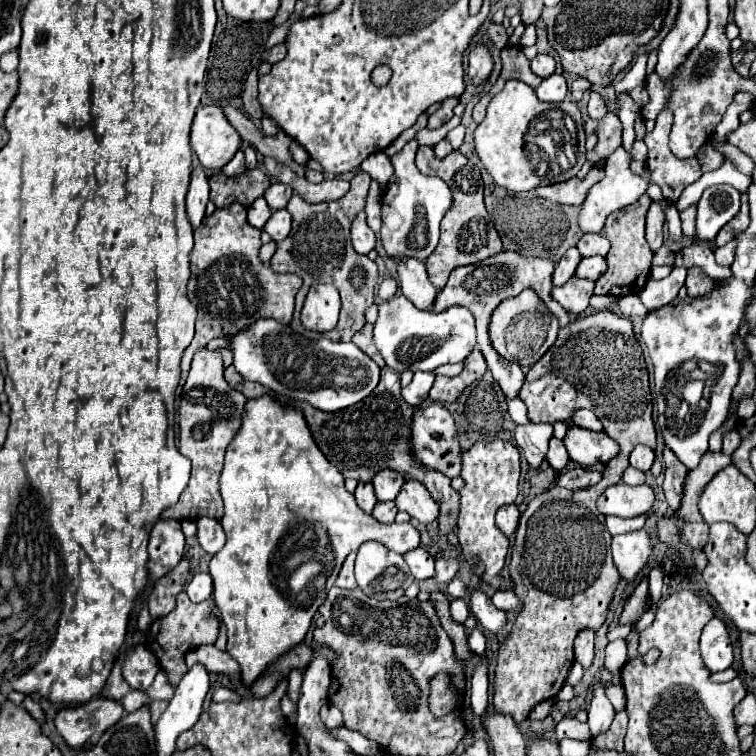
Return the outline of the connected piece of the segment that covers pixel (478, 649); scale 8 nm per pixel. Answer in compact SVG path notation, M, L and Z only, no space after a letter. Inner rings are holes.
M472 629L470 635L468 635L468 645L470 645L470 649L474 653L484 655L486 653L486 637L484 637L484 633L478 631L478 629Z

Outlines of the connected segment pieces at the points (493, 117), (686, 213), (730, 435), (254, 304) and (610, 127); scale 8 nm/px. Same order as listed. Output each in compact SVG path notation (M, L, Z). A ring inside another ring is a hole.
M514 79L506 81L504 89L490 101L484 121L474 131L474 145L476 145L476 153L478 153L480 161L484 163L486 171L492 175L496 185L500 185L508 191L520 193L520 191L530 191L538 185L550 185L550 183L564 181L564 179L570 179L576 175L578 167L584 163L584 157L574 159L574 163L568 163L568 165L574 165L574 167L570 167L570 171L566 171L566 167L562 167L560 173L554 173L550 167L548 153L542 151L532 141L528 141L528 137L526 137L526 131L534 125L534 121L538 121L538 117L546 115L546 111L554 111L554 107L550 107L550 103L538 101L532 87L528 87L522 81L514 81ZM542 161L548 163L548 167L544 171L540 171Z
M688 207L688 209L684 209L682 211L682 215L680 215L680 219L682 219L682 231L684 231L684 235L686 237L694 238L696 236L696 215L697 215L697 207Z
M736 429L724 434L722 452L731 455L740 445L741 437Z
M232 203L226 209L216 209L208 215L198 229L194 229L194 249L190 251L192 277L188 283L188 295L198 305L196 335L186 347L182 357L182 369L190 369L192 355L202 349L214 337L226 337L234 331L248 327L260 317L272 317L284 325L290 323L294 311L294 295L302 287L298 275L278 275L266 269L258 259L262 229L252 227L246 221L246 207Z
M608 111L602 119L586 117L584 129L586 129L586 135L594 133L598 137L596 147L586 151L586 159L592 165L596 165L602 159L608 159L614 153L614 149L618 149L622 145L622 125L614 111Z

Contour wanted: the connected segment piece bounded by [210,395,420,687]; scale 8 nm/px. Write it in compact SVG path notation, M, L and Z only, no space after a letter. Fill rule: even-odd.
M262 395L258 399L248 399L242 425L238 435L226 449L224 469L220 477L220 493L224 501L224 517L220 519L222 529L226 533L224 547L210 559L210 575L214 579L214 601L222 615L222 621L228 629L228 647L232 659L238 661L242 671L242 683L250 687L278 657L288 653L292 647L300 645L312 625L312 617L322 605L324 599L314 599L310 607L296 607L276 587L274 573L270 571L270 559L282 537L298 527L300 523L306 527L324 527L328 533L330 549L334 559L346 559L350 551L356 551L364 541L380 541L388 549L404 555L410 549L420 545L420 533L412 523L380 523L372 515L366 515L358 505L354 495L344 489L342 473L330 465L330 461L322 455L320 447L314 443L310 427L304 419L304 413L286 407L272 395Z

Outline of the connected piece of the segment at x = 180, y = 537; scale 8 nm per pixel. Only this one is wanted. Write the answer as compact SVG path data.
M160 519L154 525L148 541L150 583L146 591L150 591L152 583L158 581L158 577L166 575L172 567L176 567L176 563L182 559L182 551L184 551L184 533L180 521Z

